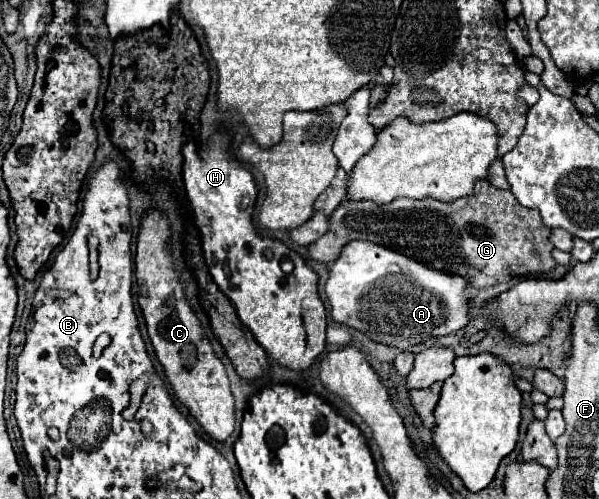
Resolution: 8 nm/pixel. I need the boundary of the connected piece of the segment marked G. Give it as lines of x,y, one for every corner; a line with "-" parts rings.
481,179
475,185
473,197
463,197
457,201
437,201
431,197
425,199
393,199
389,205
377,205
375,201
343,201
329,219
331,227
325,233
325,237
319,237
315,243
309,245
309,255
315,261
321,261
325,265
331,265
339,255
341,249
353,241
353,239
367,239
377,241
379,245
385,245
389,249
395,249
407,257
413,257
417,261
429,263
435,269
461,275
469,281
471,287
489,287
499,283
509,283
517,277
527,277
531,273
537,273
537,269
545,269
547,273
553,269
553,257
551,257
551,243
549,243
549,229
541,223
541,215
537,209
527,209
523,205
517,205
511,191
503,191
493,187
489,181

